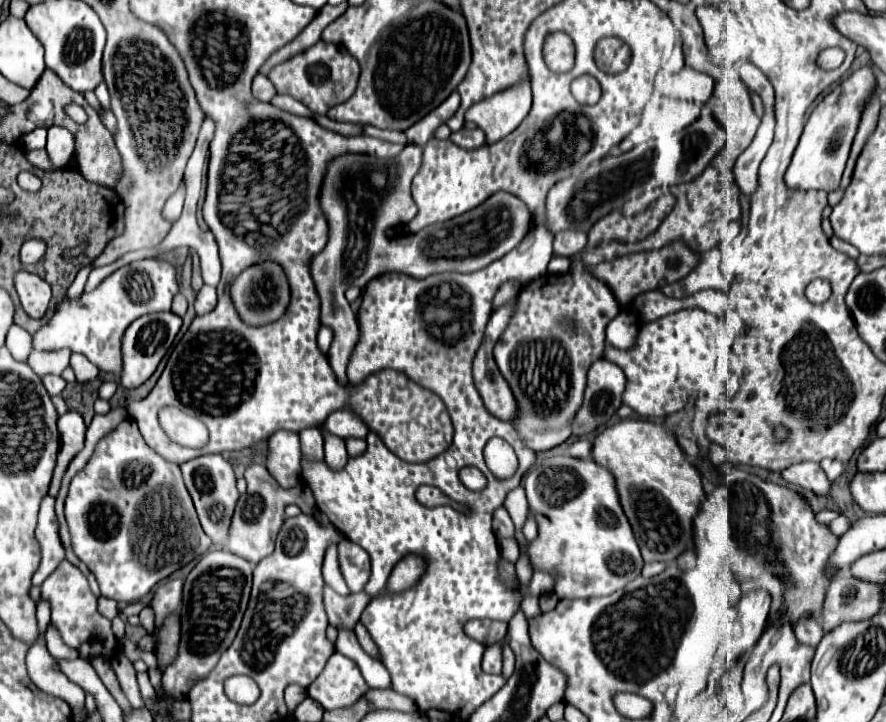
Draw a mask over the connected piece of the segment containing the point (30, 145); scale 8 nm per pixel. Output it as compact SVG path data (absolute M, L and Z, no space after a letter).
M35 128L33 132L23 136L23 144L27 150L43 150L45 148L45 138L47 138L47 130L45 128Z

